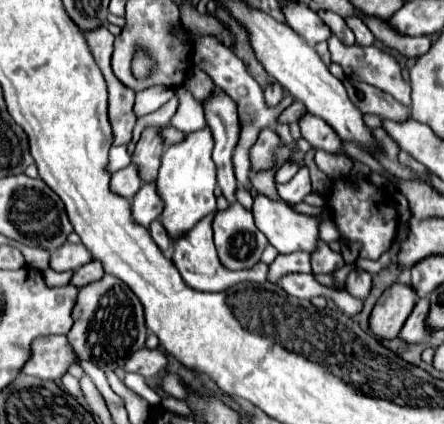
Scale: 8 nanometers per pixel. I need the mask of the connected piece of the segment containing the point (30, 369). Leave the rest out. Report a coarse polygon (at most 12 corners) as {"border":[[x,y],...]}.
{"border":[[66,335],[34,341],[24,375],[56,381],[80,363]]}

